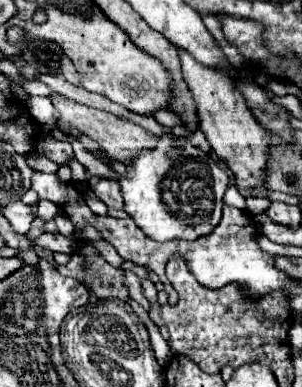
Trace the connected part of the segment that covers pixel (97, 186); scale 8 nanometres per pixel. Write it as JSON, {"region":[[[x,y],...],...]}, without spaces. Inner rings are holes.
{"region":[[[90,176],[88,186],[92,192],[110,208],[124,208],[124,198],[120,192],[120,186],[112,178],[100,178],[100,176]]]}

